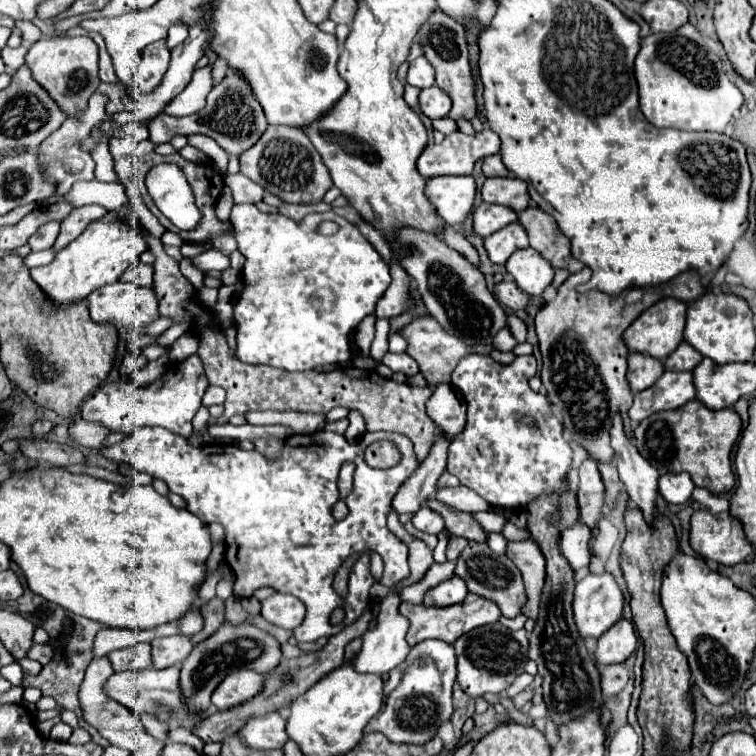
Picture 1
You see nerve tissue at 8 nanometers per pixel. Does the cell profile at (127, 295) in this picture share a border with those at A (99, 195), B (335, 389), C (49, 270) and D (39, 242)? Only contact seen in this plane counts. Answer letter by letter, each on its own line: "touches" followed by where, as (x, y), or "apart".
A: apart
B: touches (157, 301)
C: touches (101, 287)
D: apart

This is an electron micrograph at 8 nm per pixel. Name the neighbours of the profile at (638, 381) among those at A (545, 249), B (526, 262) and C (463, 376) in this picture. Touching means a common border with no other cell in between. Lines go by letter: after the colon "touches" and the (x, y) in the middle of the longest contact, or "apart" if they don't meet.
A: apart
B: apart
C: apart

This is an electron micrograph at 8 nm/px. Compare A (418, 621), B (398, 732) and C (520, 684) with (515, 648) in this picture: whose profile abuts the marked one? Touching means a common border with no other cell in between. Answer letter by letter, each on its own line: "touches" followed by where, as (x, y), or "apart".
A: touches (473, 629)
B: touches (456, 661)
C: touches (513, 682)

